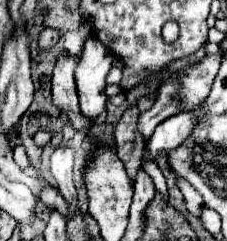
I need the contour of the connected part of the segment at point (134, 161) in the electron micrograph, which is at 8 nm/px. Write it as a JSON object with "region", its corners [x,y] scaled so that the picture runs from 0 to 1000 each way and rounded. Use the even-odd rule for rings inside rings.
{"region":[[[568,444],[515,527],[507,527],[507,585],[515,585],[515,651],[542,668],[559,726],[577,734],[577,751],[595,743],[621,668],[630,668],[630,635],[639,635],[639,577],[630,560],[612,560],[604,535],[604,494],[612,494],[612,452],[604,444]]]}

